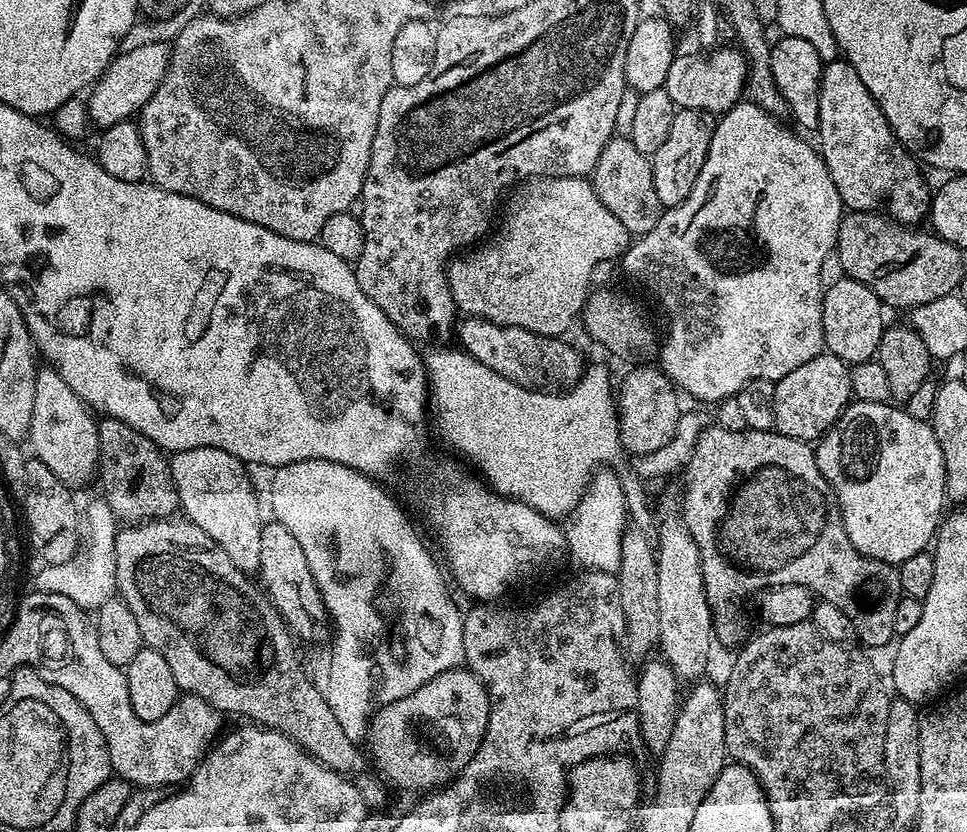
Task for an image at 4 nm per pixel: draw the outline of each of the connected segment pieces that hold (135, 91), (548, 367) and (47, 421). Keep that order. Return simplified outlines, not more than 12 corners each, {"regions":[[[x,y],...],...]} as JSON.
{"regions":[[[169,45],[114,56],[87,93],[103,130],[132,120],[168,69]],[[477,316],[459,347],[523,388],[571,386],[586,361],[567,339]],[[37,367],[31,455],[67,487],[100,467],[97,417]]]}

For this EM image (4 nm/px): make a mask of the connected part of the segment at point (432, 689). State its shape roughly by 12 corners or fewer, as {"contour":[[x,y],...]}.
{"contour":[[464,666],[371,717],[389,785],[442,788],[486,734],[488,692]]}

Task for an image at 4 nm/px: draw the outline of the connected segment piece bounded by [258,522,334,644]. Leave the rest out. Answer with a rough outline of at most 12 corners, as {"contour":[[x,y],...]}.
{"contour":[[264,524],[258,576],[297,641],[334,629],[306,553]]}

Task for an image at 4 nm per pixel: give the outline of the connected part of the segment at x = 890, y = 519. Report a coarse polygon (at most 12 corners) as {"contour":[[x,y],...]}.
{"contour":[[853,399],[814,451],[850,542],[899,566],[933,543],[931,423]]}

